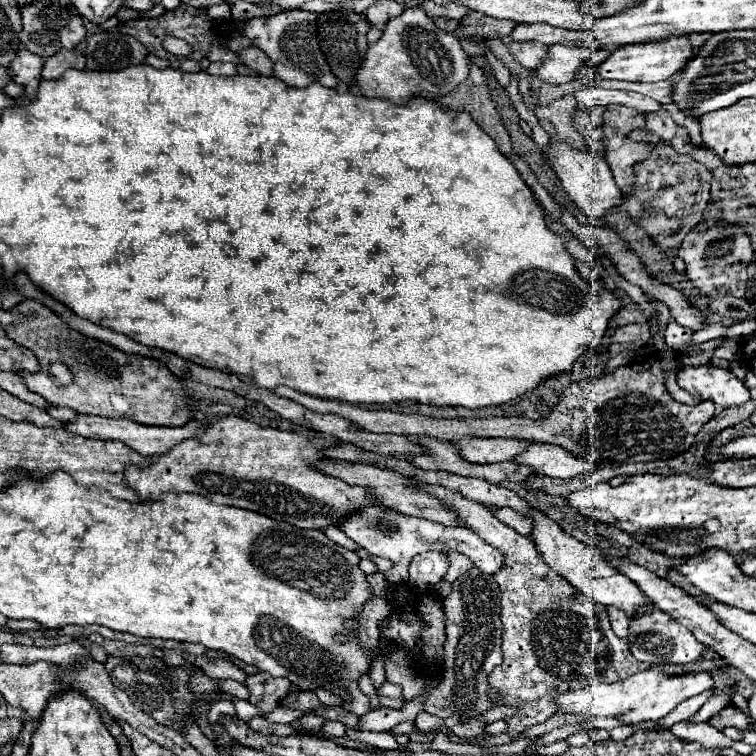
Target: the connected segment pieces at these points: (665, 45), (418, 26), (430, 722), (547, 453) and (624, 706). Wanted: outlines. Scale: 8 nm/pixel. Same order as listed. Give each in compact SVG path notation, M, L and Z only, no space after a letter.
M661 40L661 44L649 44L652 42L635 42L623 44L613 50L613 54L597 68L601 78L613 78L613 80L635 80L635 82L659 82L659 80L673 80L683 72L683 66L691 62L693 46L677 44L673 40Z
M407 8L401 16L391 18L387 22L387 26L383 28L383 36L375 44L369 44L365 62L357 70L351 90L361 96L389 98L395 104L405 104L409 100L409 96L419 96L421 92L435 92L439 96L445 96L467 78L467 74L469 74L467 62L469 62L469 58L463 52L463 48L455 36L439 30L433 24L433 18L427 18L427 14L421 8Z
M425 710L417 714L415 724L417 724L417 730L423 734L435 734L443 728L443 722L439 722L439 718L435 718L433 714L427 714Z
M529 442L529 448L523 450L523 454L515 458L515 462L531 466L539 476L551 478L575 478L593 470L591 462L575 458L567 450L545 442Z
M639 672L631 678L613 682L613 684L593 684L583 690L563 692L555 696L557 714L581 714L581 716L611 716L625 724L641 724L649 720L659 720L669 714L677 704L683 700L713 688L713 680L707 672L693 672L693 674L663 674L663 672Z

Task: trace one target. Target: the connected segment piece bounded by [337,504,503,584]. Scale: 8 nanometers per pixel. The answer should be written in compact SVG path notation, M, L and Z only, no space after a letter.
M373 504L363 506L363 508L355 510L355 514L345 516L337 524L337 528L343 530L355 544L365 548L367 552L371 552L375 556L389 558L393 562L391 571L383 573L385 579L391 584L407 583L407 578L409 578L407 568L409 568L411 558L421 554L421 552L429 552L429 550L457 550L461 554L465 554L467 558L471 558L473 564L477 564L477 568L487 572L487 574L493 574L503 564L501 552L497 548L489 546L487 542L483 542L471 530L461 528L461 526L445 528L443 524L415 518L415 516L407 516L407 514L401 514L393 508L383 508L383 506L373 506Z

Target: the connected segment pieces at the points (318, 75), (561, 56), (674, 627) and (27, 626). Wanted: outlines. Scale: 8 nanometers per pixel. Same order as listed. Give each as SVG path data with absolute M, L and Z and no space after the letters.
M287 10L269 18L253 18L245 26L245 36L273 60L273 76L283 82L299 88L309 86L311 82L319 82L327 88L337 86L337 78L331 74L331 68L319 50L317 16L313 12Z
M553 44L549 46L549 58L535 70L535 74L549 84L565 84L575 80L577 72L585 66L589 58L591 62L595 62L595 66L599 66L599 62L607 58L607 54L611 52L605 48L591 52L589 48L581 48L581 46Z
M653 608L649 614L641 614L635 620L631 620L629 648L637 660L647 664L691 664L705 650L705 646L697 642L685 626L681 626L657 608Z
M9 620L7 626L9 626L11 630L15 630L15 632L21 632L21 630L37 630L37 628L41 628L39 622L31 622L31 620Z

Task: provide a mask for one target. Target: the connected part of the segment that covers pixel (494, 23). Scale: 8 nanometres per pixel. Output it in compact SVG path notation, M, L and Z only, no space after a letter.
M469 12L463 20L461 26L457 30L459 36L469 38L469 36L479 36L483 40L487 38L505 38L511 34L511 30L517 24L511 20L499 20L499 18L491 18L479 12Z

